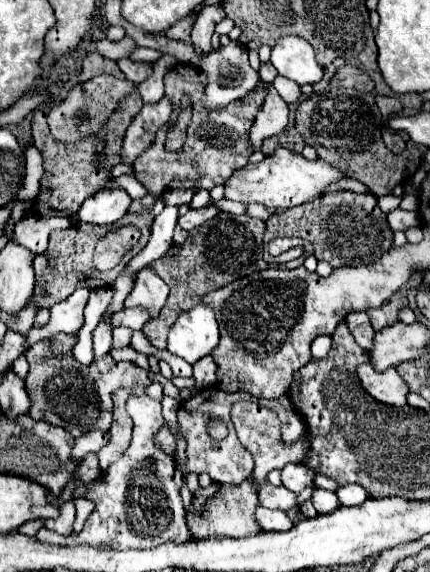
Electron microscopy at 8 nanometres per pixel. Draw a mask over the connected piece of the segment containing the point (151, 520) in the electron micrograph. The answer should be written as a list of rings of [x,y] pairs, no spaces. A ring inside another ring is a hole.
[[[147,395],[143,397],[129,397],[127,411],[135,423],[133,427],[133,441],[127,451],[111,463],[101,479],[89,481],[85,499],[95,503],[93,513],[87,517],[85,527],[79,533],[59,535],[51,529],[39,529],[37,539],[57,545],[75,545],[75,543],[89,543],[89,545],[107,545],[115,549],[127,547],[155,547],[155,543],[165,543],[167,539],[183,541],[191,539],[191,533],[185,525],[185,507],[181,493],[175,485],[175,461],[169,453],[165,453],[157,443],[157,433],[165,425],[161,403]]]

